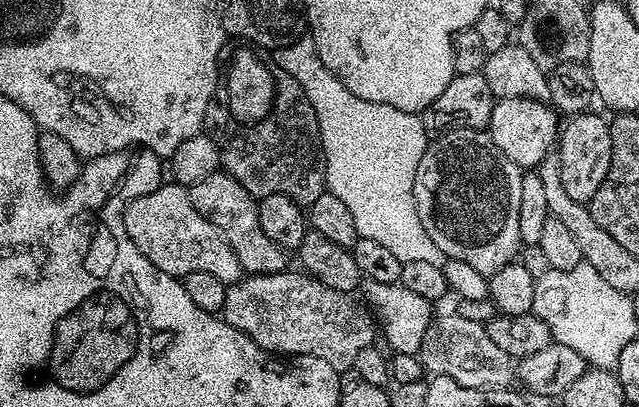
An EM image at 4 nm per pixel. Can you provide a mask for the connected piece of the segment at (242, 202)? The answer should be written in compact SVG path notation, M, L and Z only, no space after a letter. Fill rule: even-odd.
M219 171L212 175L204 175L200 183L189 186L192 207L212 223L220 231L220 235L232 247L236 259L240 259L240 267L247 274L256 273L281 273L287 268L287 250L281 249L260 227L260 215L258 214L258 201L236 179L225 171Z

